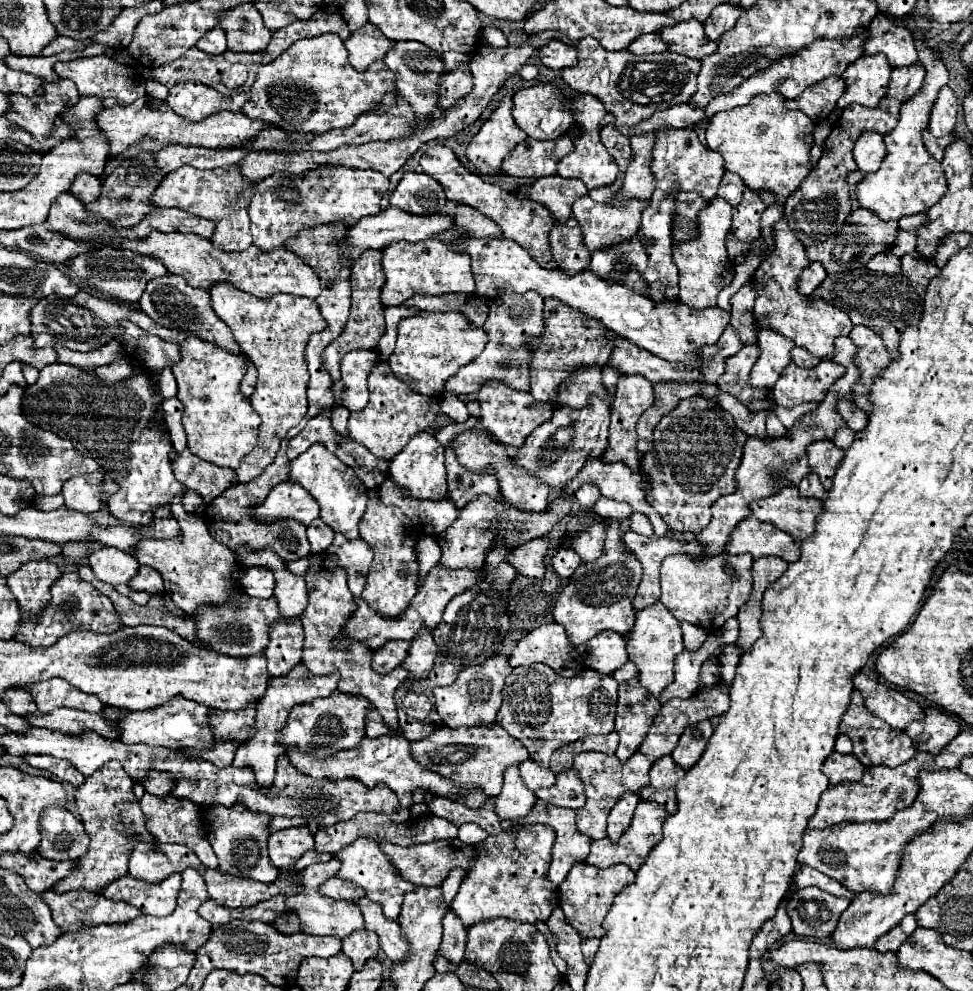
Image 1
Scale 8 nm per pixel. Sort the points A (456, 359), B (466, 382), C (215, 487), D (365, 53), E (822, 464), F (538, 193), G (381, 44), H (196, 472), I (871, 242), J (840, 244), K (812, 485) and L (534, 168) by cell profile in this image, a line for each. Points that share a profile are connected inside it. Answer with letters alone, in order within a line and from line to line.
A
B
C H
D G
E
F
I J
K
L

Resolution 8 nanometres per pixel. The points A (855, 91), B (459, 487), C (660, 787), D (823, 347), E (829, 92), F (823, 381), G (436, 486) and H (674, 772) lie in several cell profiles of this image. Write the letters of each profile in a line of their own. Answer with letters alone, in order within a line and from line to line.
A
B
C H
D
E
F
G

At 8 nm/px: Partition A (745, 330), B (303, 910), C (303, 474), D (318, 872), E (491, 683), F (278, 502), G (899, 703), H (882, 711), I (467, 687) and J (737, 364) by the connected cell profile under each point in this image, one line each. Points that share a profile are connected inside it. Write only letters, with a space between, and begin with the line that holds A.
A
B D
C
E I
F
G H
J

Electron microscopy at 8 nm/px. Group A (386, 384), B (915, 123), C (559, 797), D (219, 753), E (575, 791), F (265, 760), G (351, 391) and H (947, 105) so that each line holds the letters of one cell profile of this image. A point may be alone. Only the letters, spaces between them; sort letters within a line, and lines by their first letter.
A
B
C E
D
F
G
H

